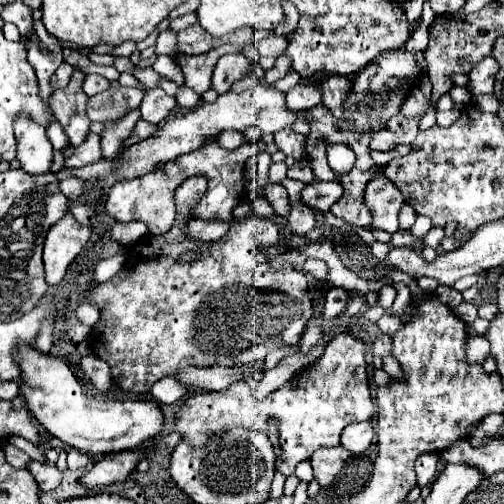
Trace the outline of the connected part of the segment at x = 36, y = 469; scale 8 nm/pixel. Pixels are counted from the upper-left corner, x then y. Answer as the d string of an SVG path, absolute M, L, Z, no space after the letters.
M30 461L28 463L28 471L34 475L40 491L52 491L52 489L56 489L60 485L62 473L54 465L50 465L50 463Z

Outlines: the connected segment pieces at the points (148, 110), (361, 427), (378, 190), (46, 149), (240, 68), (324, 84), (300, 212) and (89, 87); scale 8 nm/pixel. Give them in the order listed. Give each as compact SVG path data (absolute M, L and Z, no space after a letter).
M160 87L146 91L146 95L142 99L142 105L140 105L142 119L148 121L148 123L160 123L174 109L176 109L176 98L168 97Z
M372 421L348 425L344 429L344 433L340 435L342 447L346 447L352 453L364 453L372 445L372 439L374 439L374 423Z
M380 171L376 177L368 183L366 189L366 205L370 207L374 215L372 227L384 229L384 231L398 231L398 211L404 203L404 197L396 185Z
M20 113L20 117L14 121L14 133L22 169L30 175L48 173L52 165L52 143L46 137L46 129L32 121L28 115Z
M242 53L222 55L212 75L212 89L216 89L218 95L226 93L234 81L238 81L242 75L248 73L248 67L250 67L250 59L244 57Z
M328 75L324 77L324 81L318 81L318 87L322 89L324 101L322 105L330 109L330 113L336 119L344 119L344 101L352 89L352 81L348 77L340 77L340 75Z
M284 179L282 185L288 191L288 201L290 201L290 217L288 217L288 225L296 235L306 235L314 225L316 225L316 211L306 205L302 201L302 189L304 183L302 181L294 181L294 179Z
M86 75L84 85L82 85L82 89L84 89L84 93L86 93L88 97L98 95L98 93L106 91L108 87L110 87L108 79L104 79L104 77L100 77L100 75Z

